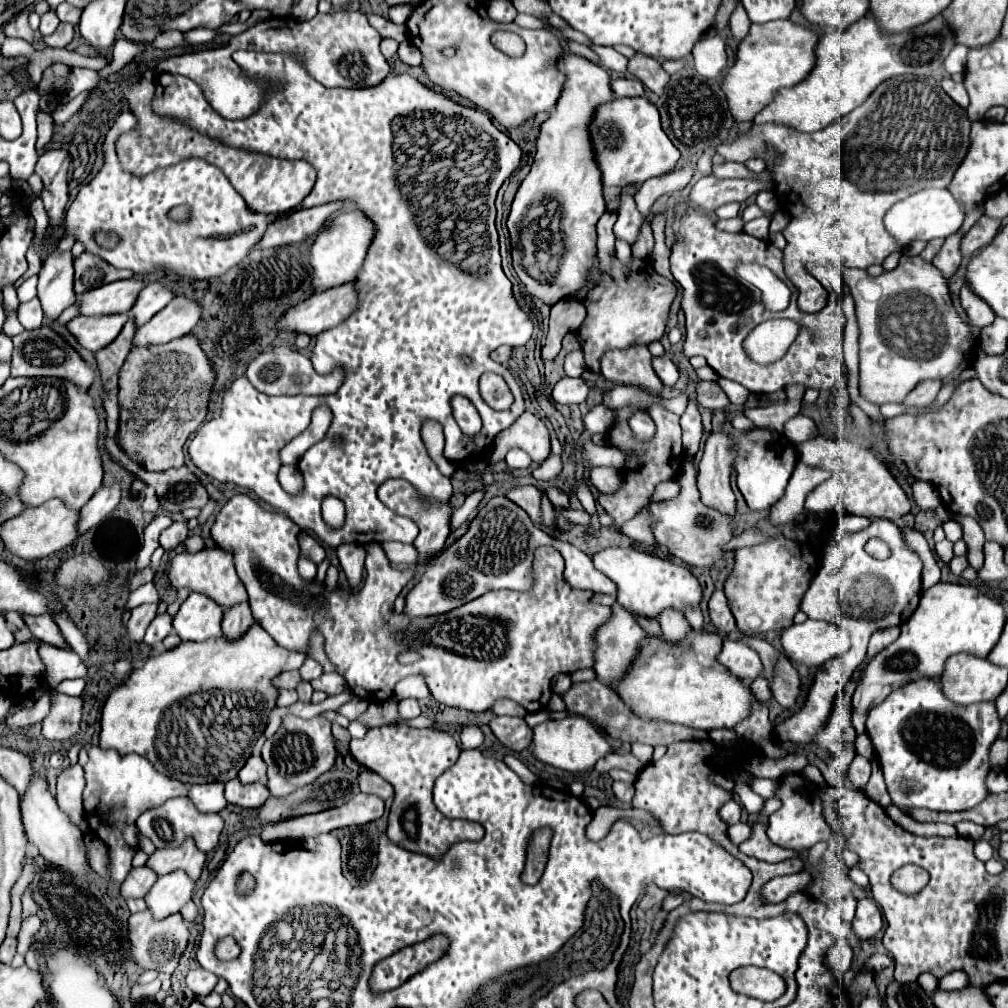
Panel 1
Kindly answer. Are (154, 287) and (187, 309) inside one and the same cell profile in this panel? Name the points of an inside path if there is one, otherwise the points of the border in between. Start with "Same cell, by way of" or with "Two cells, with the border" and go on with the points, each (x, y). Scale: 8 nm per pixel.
Two cells, with the border (138, 327), (149, 322), (174, 297)

